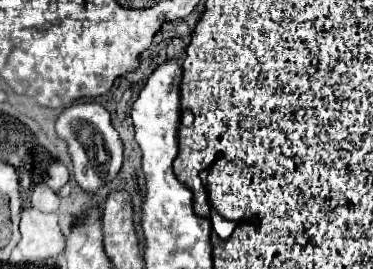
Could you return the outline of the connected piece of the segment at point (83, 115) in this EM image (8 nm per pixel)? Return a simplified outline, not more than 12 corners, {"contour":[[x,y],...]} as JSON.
{"contour":[[102,104],[66,108],[56,132],[74,178],[94,192],[122,166],[122,142]]}

